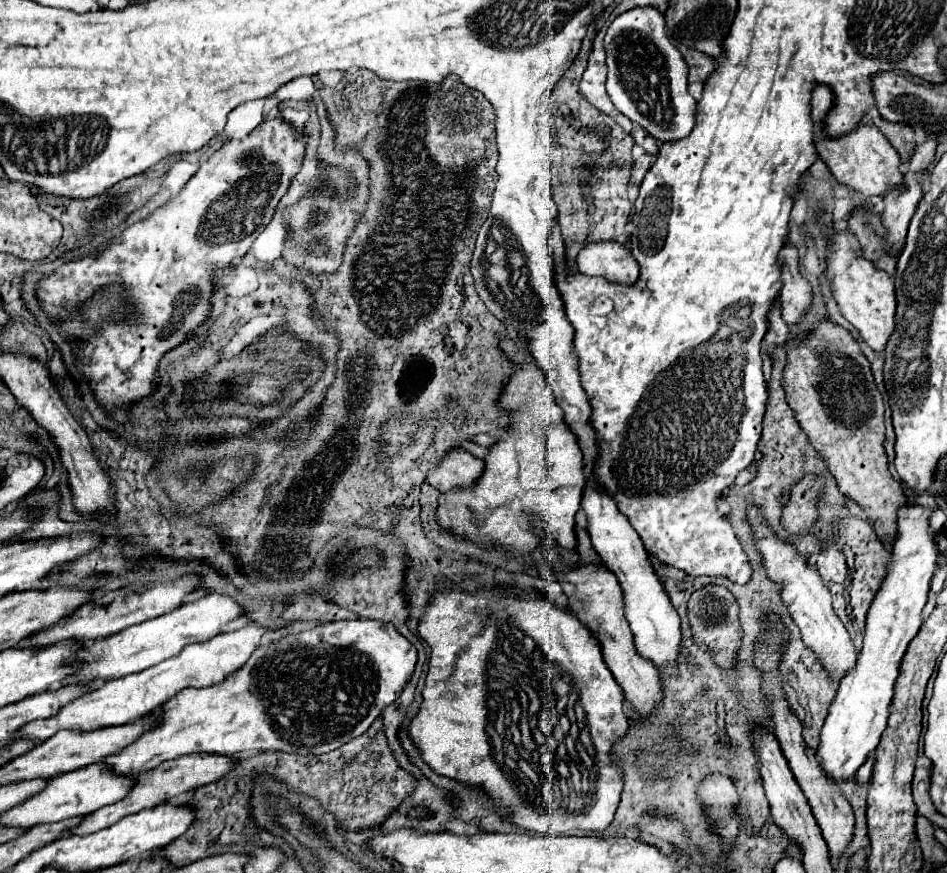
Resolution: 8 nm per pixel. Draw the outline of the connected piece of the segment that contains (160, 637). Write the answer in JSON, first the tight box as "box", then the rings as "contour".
{"box":[69,594,245,682],"contour":[[[207,594],[195,602],[187,602],[179,606],[177,610],[157,616],[153,620],[147,620],[143,624],[131,626],[121,630],[119,634],[113,634],[103,640],[95,640],[85,646],[81,652],[83,668],[69,680],[69,682],[97,682],[97,680],[111,680],[111,670],[115,670],[115,678],[141,672],[149,666],[159,664],[165,658],[171,658],[179,654],[185,646],[195,642],[207,642],[213,636],[221,634],[221,628],[229,622],[245,616],[245,608],[237,604],[231,596],[225,594]]]}

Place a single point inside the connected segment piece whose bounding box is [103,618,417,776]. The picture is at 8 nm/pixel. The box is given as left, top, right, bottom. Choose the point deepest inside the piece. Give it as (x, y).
(310, 692)

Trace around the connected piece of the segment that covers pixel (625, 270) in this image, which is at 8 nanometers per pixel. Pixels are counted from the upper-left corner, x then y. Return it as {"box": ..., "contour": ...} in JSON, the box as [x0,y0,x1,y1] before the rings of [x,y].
{"box":[577,242,639,286],"contour":[[[597,242],[585,246],[577,256],[577,270],[587,276],[601,276],[621,286],[633,286],[639,278],[639,264],[617,242]]]}

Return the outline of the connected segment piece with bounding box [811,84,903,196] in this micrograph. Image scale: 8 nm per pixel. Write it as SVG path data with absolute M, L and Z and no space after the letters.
M813 84L811 90L811 118L815 124L815 148L821 156L821 160L829 166L831 174L835 176L837 182L849 184L853 190L861 192L863 196L875 196L875 194L887 194L895 186L903 186L903 174L901 174L901 158L883 138L881 130L875 124L861 122L855 130L849 134L831 138L825 132L825 118L835 106L835 96L833 90L827 84Z

